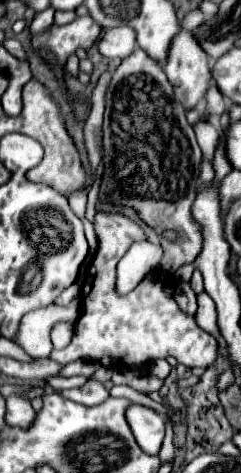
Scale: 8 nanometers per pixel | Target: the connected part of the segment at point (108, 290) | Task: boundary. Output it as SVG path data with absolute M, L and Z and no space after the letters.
M96 212L94 228L98 234L98 250L88 266L88 274L86 274L86 280L82 286L84 312L76 322L76 334L72 338L72 342L64 350L54 350L50 354L50 358L54 358L60 364L68 364L68 362L84 358L84 360L94 360L112 370L132 370L132 368L146 366L152 360L170 358L170 356L174 356L180 364L184 364L188 368L212 366L212 362L216 362L216 358L218 358L218 342L216 342L216 338L212 338L208 332L204 332L196 324L192 314L186 314L184 310L180 310L176 300L166 292L166 288L168 288L166 282L170 282L170 276L158 274L154 278L144 278L132 292L128 292L124 296L116 292L116 264L120 262L120 258L128 252L128 248L134 242L146 240L146 234L144 234L140 222L130 220L128 216L116 214L116 212Z

